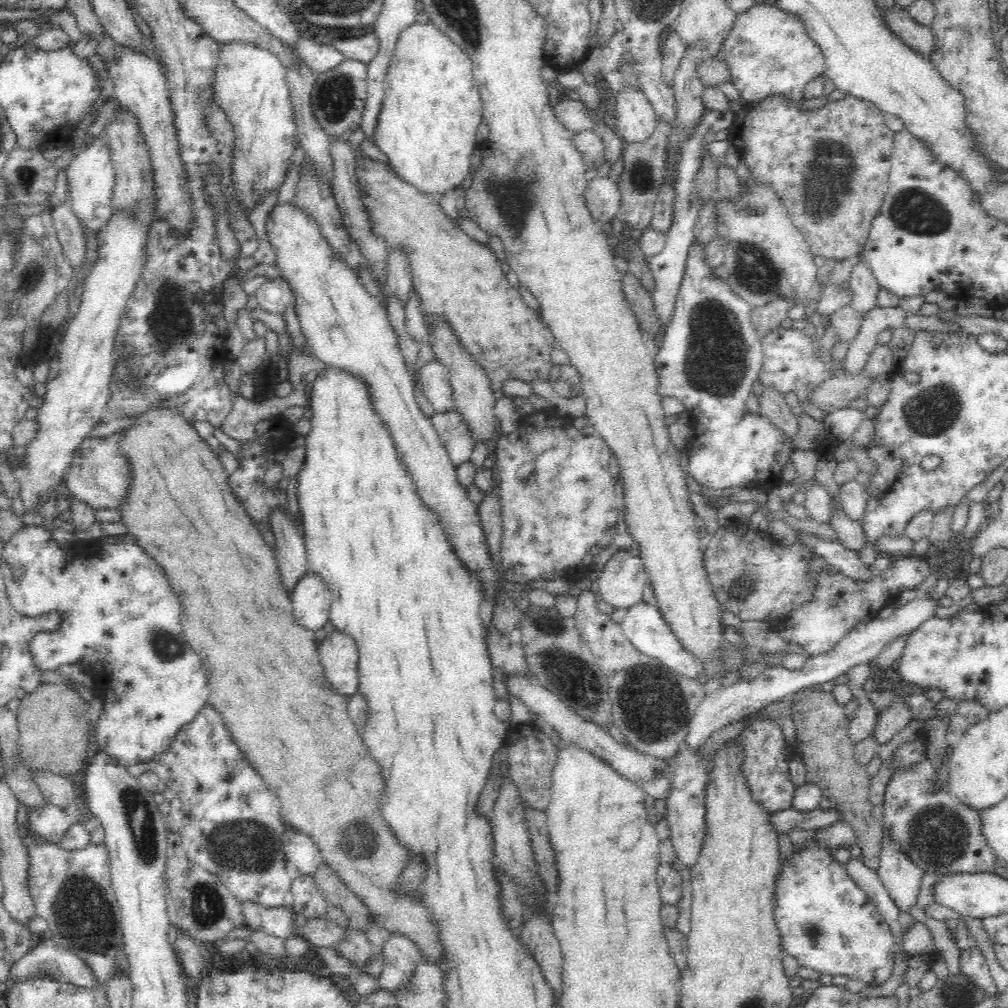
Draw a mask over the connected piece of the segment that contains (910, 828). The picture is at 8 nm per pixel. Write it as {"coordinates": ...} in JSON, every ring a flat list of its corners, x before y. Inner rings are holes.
{"coordinates":[[929,761,920,762,906,772,892,774,886,784,886,801,880,822,890,828,904,851,923,872,938,876,953,872,996,870,996,855,981,831,981,818,974,810,946,793,943,784,934,790,936,772]]}

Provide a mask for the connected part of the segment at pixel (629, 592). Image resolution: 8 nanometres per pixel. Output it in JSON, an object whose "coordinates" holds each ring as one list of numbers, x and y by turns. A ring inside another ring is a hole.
{"coordinates":[[629,550,615,553,598,578,601,601,614,609,627,608,643,600,647,576,640,556,632,556]]}

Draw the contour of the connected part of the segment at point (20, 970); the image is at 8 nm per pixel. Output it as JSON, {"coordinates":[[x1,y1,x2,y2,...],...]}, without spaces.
{"coordinates":[[44,938,42,942,32,947,22,958,9,966,9,975,5,978,7,988,16,983,22,983,34,975,50,976,54,982,72,983,79,988,85,988,86,991,90,991,90,988,94,988,94,986,99,986,98,979,94,975,94,969,82,957,70,952,62,945,58,945,53,938]]}

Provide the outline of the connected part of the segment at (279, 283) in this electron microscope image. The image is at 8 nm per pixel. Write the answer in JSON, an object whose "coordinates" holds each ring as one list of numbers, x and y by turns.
{"coordinates":[[284,278,266,279,255,290,255,298,262,308,274,314,283,314,288,306,293,302,293,292]]}

